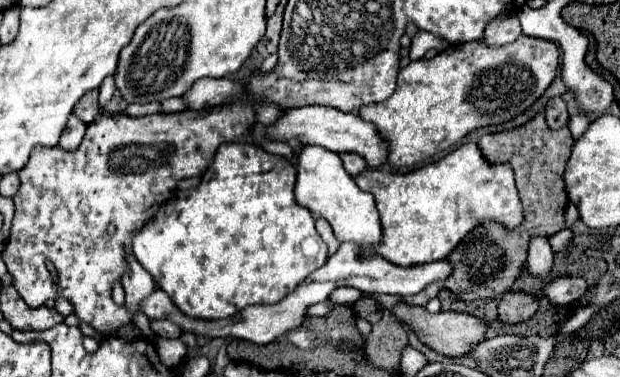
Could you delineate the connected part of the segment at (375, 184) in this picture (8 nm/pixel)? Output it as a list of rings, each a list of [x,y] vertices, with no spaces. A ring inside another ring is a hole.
[[[474,141],[464,143],[456,151],[448,153],[444,159],[430,163],[426,167],[414,169],[406,175],[368,167],[362,173],[358,173],[354,179],[362,191],[368,191],[376,197],[376,209],[380,211],[380,221],[382,221],[382,243],[380,243],[378,253],[384,259],[392,261],[394,265],[402,265],[402,267],[430,263],[430,261],[448,257],[450,251],[454,251],[454,247],[458,247],[458,243],[474,227],[486,221],[498,221],[502,227],[514,229],[514,227],[520,227],[524,219],[522,205],[520,205],[516,185],[514,185],[512,167],[506,163],[490,163],[482,155],[478,143]]]

